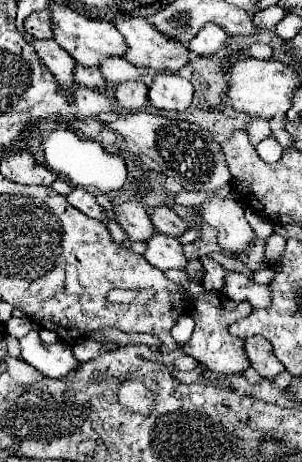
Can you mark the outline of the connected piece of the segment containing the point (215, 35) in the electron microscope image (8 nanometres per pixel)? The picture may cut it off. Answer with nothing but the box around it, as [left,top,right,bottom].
[188,23,230,57]

